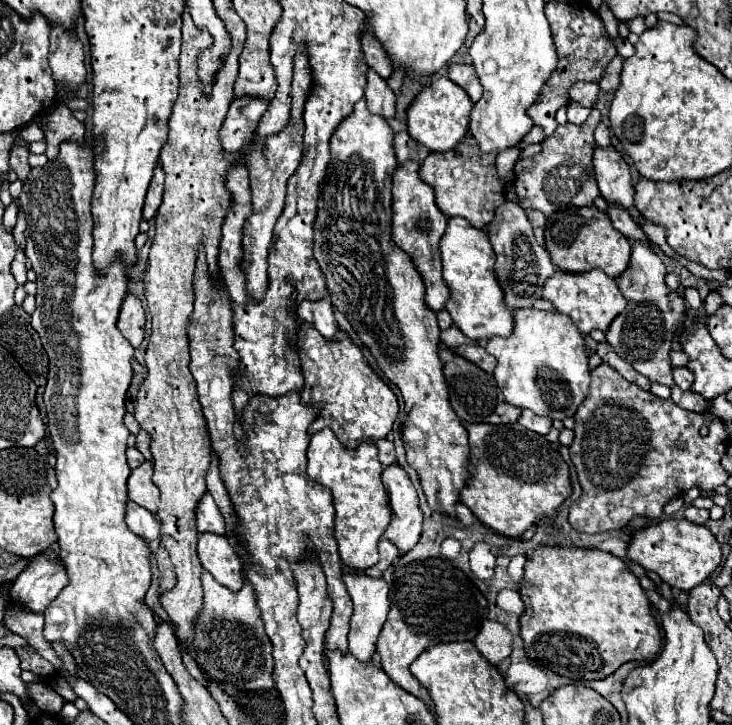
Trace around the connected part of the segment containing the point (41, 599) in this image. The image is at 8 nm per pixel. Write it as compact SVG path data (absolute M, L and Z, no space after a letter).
M37 555L15 579L11 587L11 603L33 613L43 613L67 583L65 567L59 561L51 563L43 555Z

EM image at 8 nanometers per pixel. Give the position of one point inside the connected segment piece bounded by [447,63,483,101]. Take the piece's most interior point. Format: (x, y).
(464, 75)

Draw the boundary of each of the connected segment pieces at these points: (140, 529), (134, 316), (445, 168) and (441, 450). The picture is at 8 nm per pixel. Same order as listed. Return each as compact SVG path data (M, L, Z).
M131 499L127 501L127 509L125 509L125 523L129 525L129 529L133 533L137 533L143 539L159 539L159 529L161 525L157 523L155 515L143 507L139 507L137 503L133 503Z
M127 295L117 319L117 329L123 333L123 337L133 345L139 347L145 337L145 311L141 301L135 295Z
M465 135L465 139L461 139L461 143L453 151L429 153L421 163L419 175L433 187L437 207L445 215L463 217L473 227L485 229L491 223L495 209L505 201L503 183L497 177L495 169L495 157L497 155L481 155L477 151L477 141L471 135Z
M361 99L357 105L355 105L355 111L351 115L351 119L345 119L345 123L341 123L341 127L337 127L337 131L333 133L333 139L331 139L331 163L329 163L329 177L325 179L325 185L321 187L321 199L319 199L319 215L317 215L317 227L315 227L315 259L321 267L321 271L325 273L327 277L327 287L329 287L329 295L331 295L331 303L335 309L341 309L349 323L353 325L353 329L357 331L359 339L363 341L363 345L373 353L379 369L385 373L385 377L395 383L403 395L403 401L405 401L405 413L407 419L403 421L403 441L405 441L405 449L407 449L407 461L409 465L417 471L417 475L421 477L421 487L423 487L423 493L427 497L427 503L433 511L443 511L445 515L457 519L457 513L455 513L455 505L459 503L459 493L461 493L461 487L467 485L467 481L471 479L471 469L469 469L469 443L467 443L467 429L463 427L461 419L457 417L455 409L451 407L449 403L449 387L447 387L447 381L445 381L445 375L443 375L443 363L439 359L439 325L437 325L437 317L433 311L429 311L425 307L425 285L421 281L421 275L417 273L417 269L413 267L409 255L405 255L405 251L401 251L393 241L391 241L391 181L393 181L393 173L395 169L399 167L397 159L395 159L395 151L393 151L393 129L389 127L389 123L381 117L381 115L375 115L367 109L365 105L365 99Z

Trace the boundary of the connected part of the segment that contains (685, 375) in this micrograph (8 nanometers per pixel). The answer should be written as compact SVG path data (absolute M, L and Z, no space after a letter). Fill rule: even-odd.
M675 367L673 379L681 389L691 389L691 385L693 385L693 373L687 371L687 367Z

